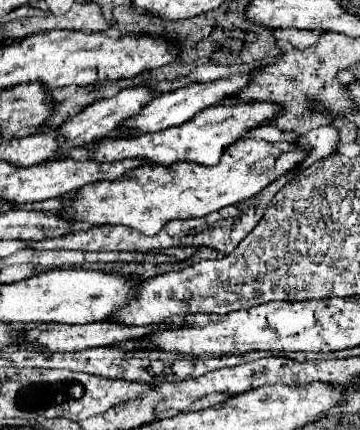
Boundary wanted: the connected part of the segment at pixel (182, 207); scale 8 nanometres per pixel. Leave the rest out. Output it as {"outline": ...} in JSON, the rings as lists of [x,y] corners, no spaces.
{"outline":[[[240,139],[232,143],[220,163],[212,167],[200,167],[198,163],[174,163],[172,167],[146,163],[144,167],[128,171],[118,181],[100,181],[82,187],[64,217],[90,225],[126,225],[144,235],[156,235],[168,221],[204,217],[254,197],[272,181],[296,169],[308,153],[310,147],[290,141],[270,143],[264,139]]]}

